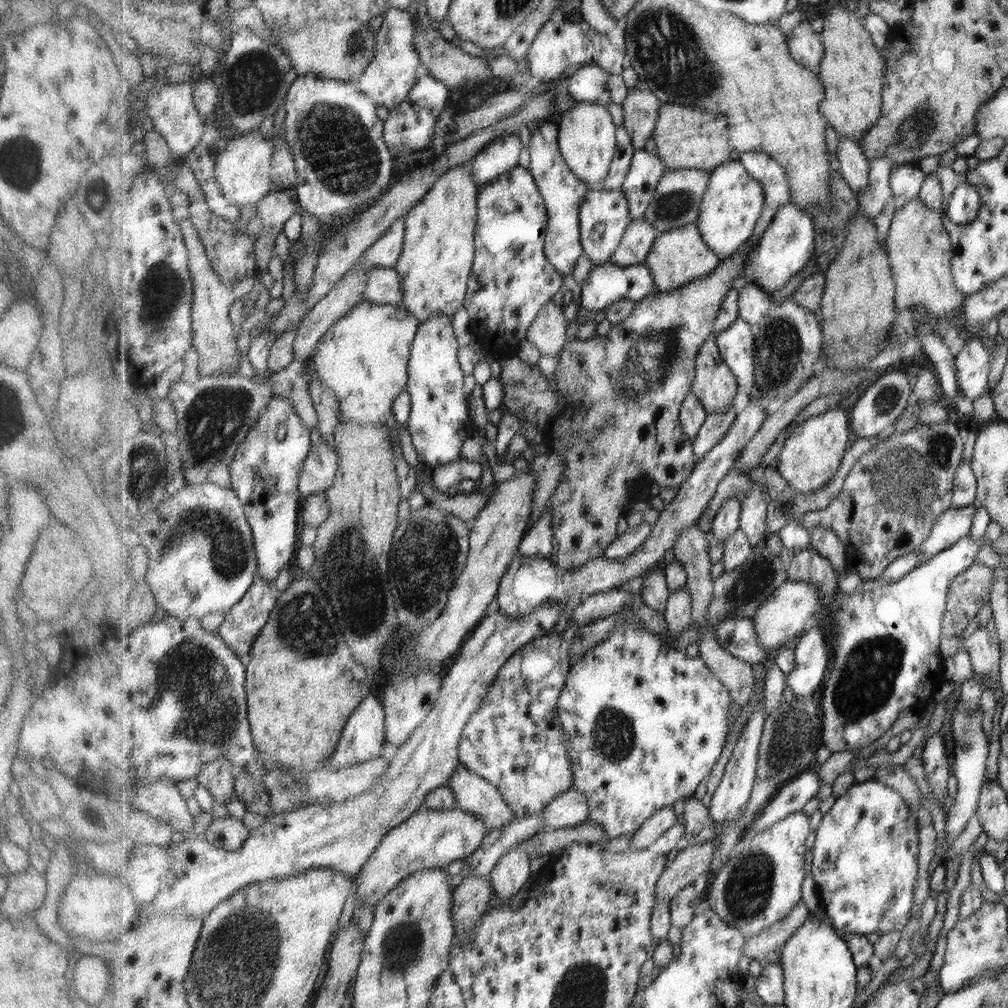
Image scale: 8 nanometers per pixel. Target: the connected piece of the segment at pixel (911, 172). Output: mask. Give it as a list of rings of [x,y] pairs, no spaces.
[[[916,164],[895,166],[891,172],[891,187],[893,187],[894,204],[898,209],[919,196],[921,188],[929,174]]]

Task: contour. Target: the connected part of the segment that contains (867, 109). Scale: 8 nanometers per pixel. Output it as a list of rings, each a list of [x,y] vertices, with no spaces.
[[[841,4],[834,5],[823,20],[823,29],[819,33],[824,42],[825,55],[818,74],[826,86],[822,113],[840,136],[853,137],[861,142],[863,135],[867,135],[867,131],[882,116],[886,60],[875,46],[871,34],[863,28],[861,17],[853,7],[847,9]]]

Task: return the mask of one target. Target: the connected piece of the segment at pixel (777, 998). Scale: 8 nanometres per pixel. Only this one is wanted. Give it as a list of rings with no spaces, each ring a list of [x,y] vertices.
[[[767,962],[756,982],[757,994],[769,1006],[784,1004],[784,970],[782,963]]]

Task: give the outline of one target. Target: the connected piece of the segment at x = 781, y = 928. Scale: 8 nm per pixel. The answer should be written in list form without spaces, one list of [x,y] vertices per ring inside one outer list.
[[[801,902],[798,906],[795,906],[793,913],[789,917],[777,922],[773,926],[769,926],[760,934],[751,937],[750,944],[748,942],[745,950],[745,962],[750,960],[759,961],[763,954],[780,951],[796,934],[797,929],[804,926],[811,914],[807,904]]]

